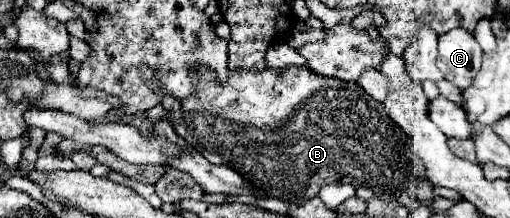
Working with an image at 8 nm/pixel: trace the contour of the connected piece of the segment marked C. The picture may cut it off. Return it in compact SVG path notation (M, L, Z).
M452 29L446 35L442 35L438 39L438 59L436 59L438 69L444 73L444 79L454 83L460 89L468 89L472 79L476 77L476 73L480 71L482 65L482 49L476 43L476 39L464 31L464 29Z

